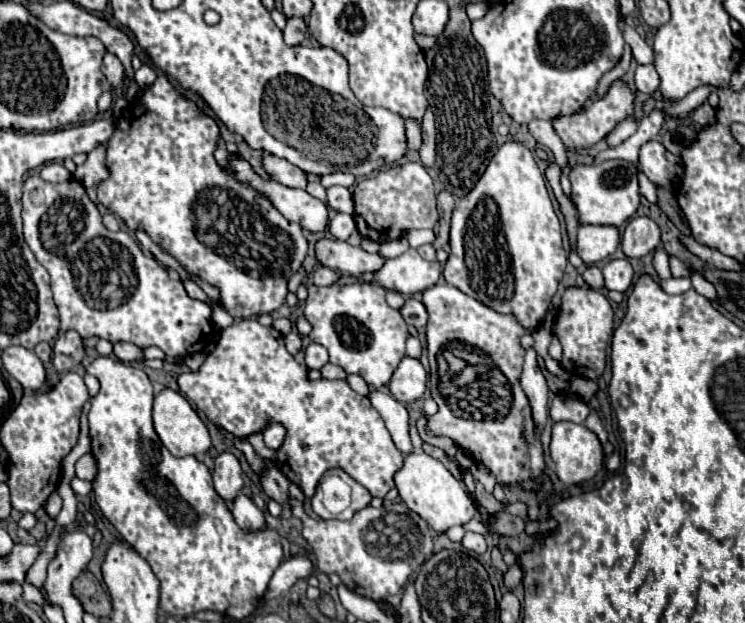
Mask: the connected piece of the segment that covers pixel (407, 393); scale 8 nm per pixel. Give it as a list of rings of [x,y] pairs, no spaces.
[[[404,355],[390,379],[388,389],[402,403],[412,403],[420,399],[426,391],[426,371],[422,363],[414,357]]]

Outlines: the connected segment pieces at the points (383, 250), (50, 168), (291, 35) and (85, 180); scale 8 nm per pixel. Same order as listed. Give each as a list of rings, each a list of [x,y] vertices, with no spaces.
[[[402,237],[400,241],[386,241],[384,245],[380,245],[380,255],[384,257],[384,259],[394,259],[394,257],[398,257],[400,253],[404,253],[406,249],[408,249],[410,245],[408,245],[408,241]]]
[[[48,163],[48,165],[44,165],[40,177],[50,183],[60,183],[60,181],[68,181],[72,175],[66,171],[66,167],[62,163]]]
[[[288,19],[286,29],[284,29],[284,41],[288,45],[300,45],[306,39],[306,31],[308,27],[302,19]]]
[[[104,145],[96,147],[94,151],[88,153],[88,159],[84,165],[80,165],[74,173],[74,177],[84,185],[84,187],[94,187],[100,181],[106,181],[110,177],[110,171],[104,163]]]

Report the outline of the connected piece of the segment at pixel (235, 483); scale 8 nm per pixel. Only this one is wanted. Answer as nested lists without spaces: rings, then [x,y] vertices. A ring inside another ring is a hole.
[[[224,451],[216,457],[214,467],[214,487],[224,501],[232,501],[242,489],[242,469],[236,455]]]

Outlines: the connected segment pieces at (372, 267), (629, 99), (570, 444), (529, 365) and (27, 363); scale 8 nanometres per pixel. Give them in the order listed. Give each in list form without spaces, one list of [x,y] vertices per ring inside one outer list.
[[[320,239],[316,243],[316,257],[324,267],[338,269],[344,275],[348,273],[354,277],[362,273],[376,273],[384,265],[380,255],[370,255],[360,247],[352,247],[338,239]]]
[[[616,79],[606,95],[602,99],[592,101],[590,107],[582,109],[582,111],[574,111],[572,115],[556,115],[552,119],[552,127],[556,131],[556,135],[562,139],[566,149],[588,149],[592,145],[596,145],[598,141],[602,141],[610,131],[614,131],[614,127],[618,123],[622,123],[624,119],[634,115],[634,103],[636,103],[636,91],[628,87],[628,83],[624,79]]]
[[[560,421],[554,423],[552,427],[552,441],[550,441],[550,457],[556,465],[556,475],[562,483],[566,485],[576,485],[582,481],[592,479],[604,465],[604,453],[602,453],[602,443],[592,433],[588,427],[570,423],[570,421]]]
[[[528,349],[526,351],[526,359],[524,359],[524,369],[522,369],[522,389],[530,399],[532,405],[532,415],[536,421],[536,429],[542,431],[542,427],[546,425],[546,417],[548,417],[548,385],[544,379],[544,373],[536,361],[536,351]]]
[[[12,345],[4,349],[2,363],[4,363],[4,369],[26,389],[40,389],[46,379],[42,361],[36,357],[34,351],[26,347]]]

